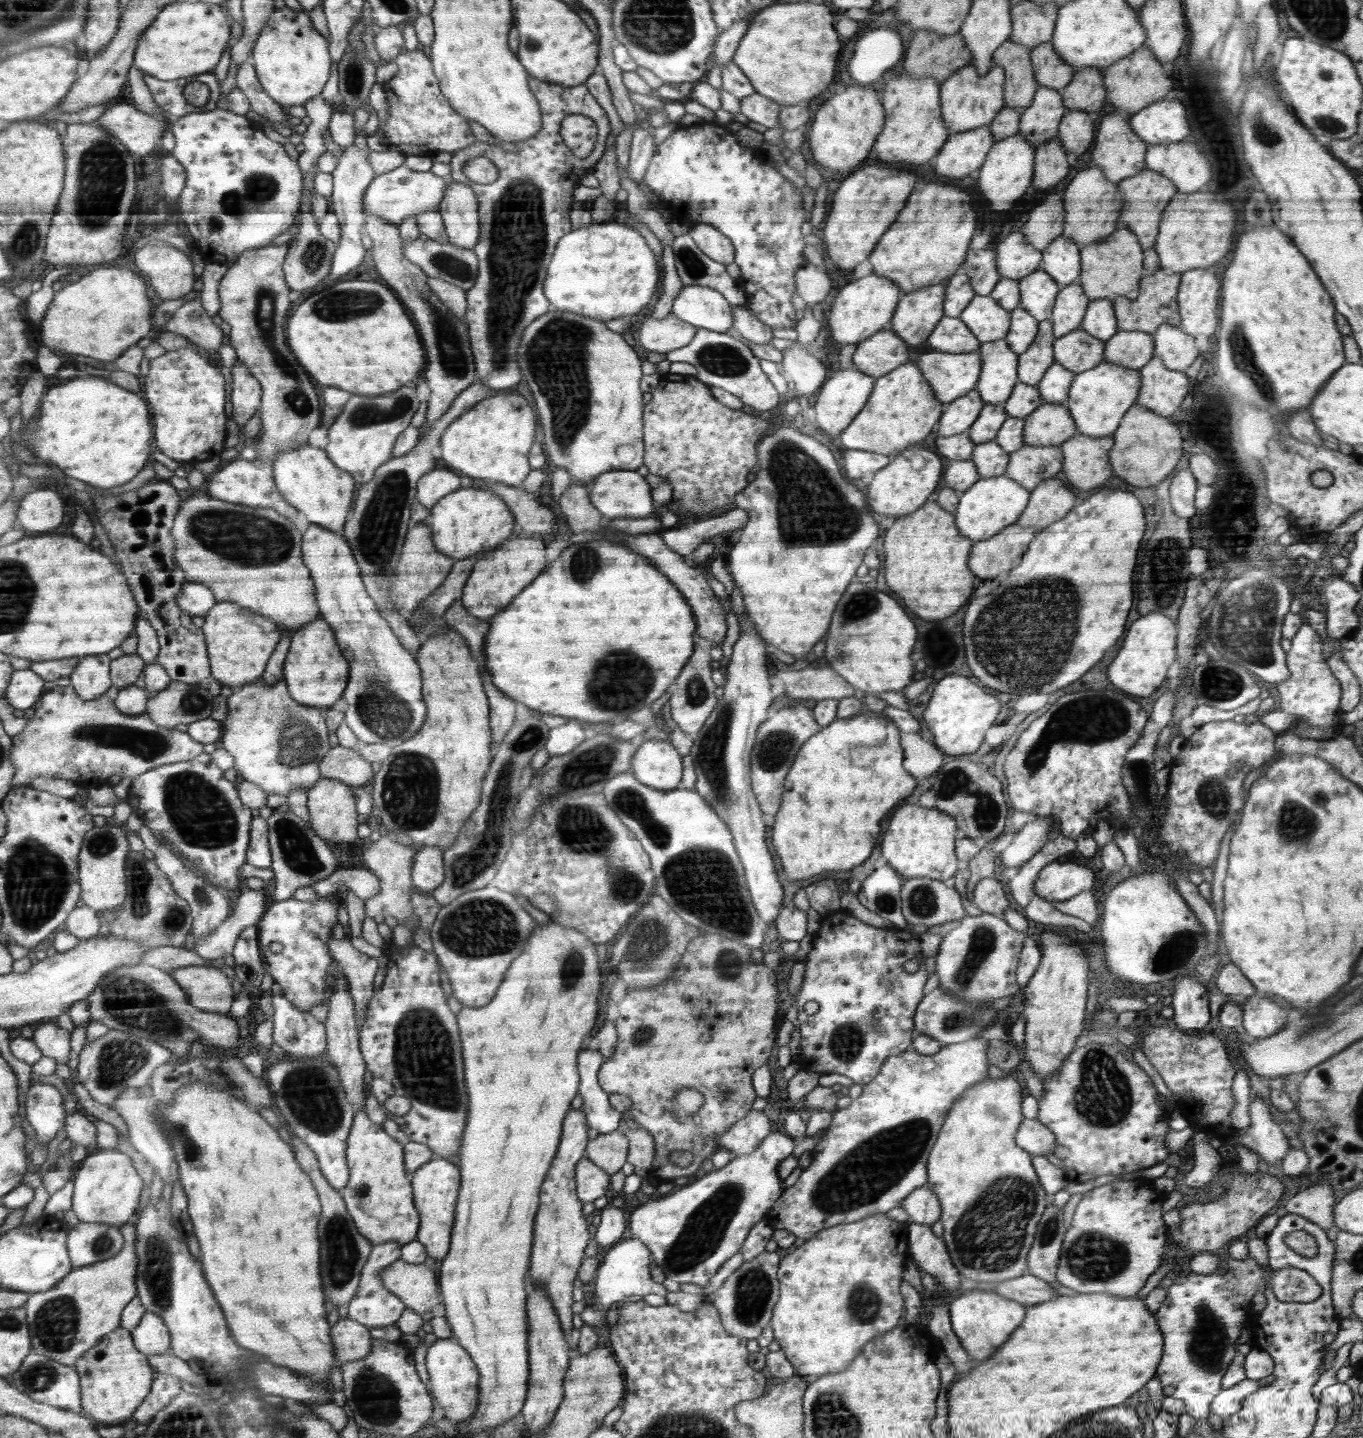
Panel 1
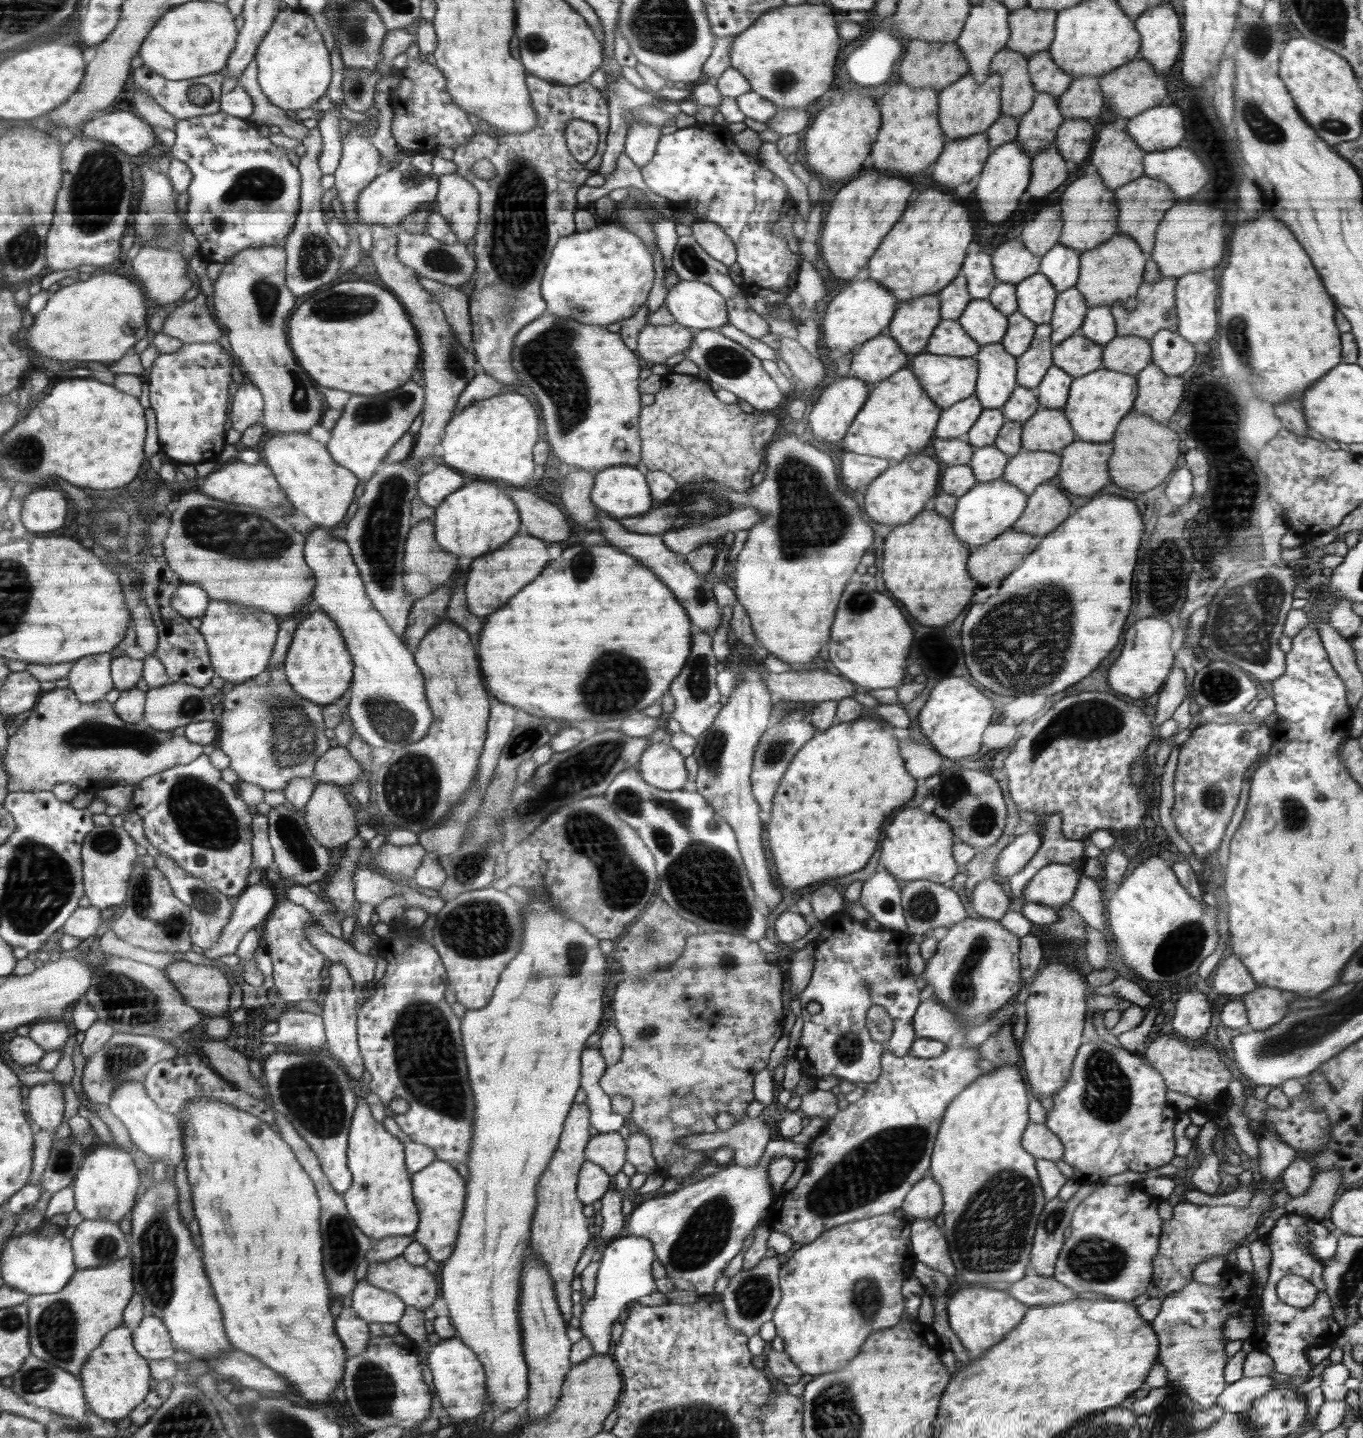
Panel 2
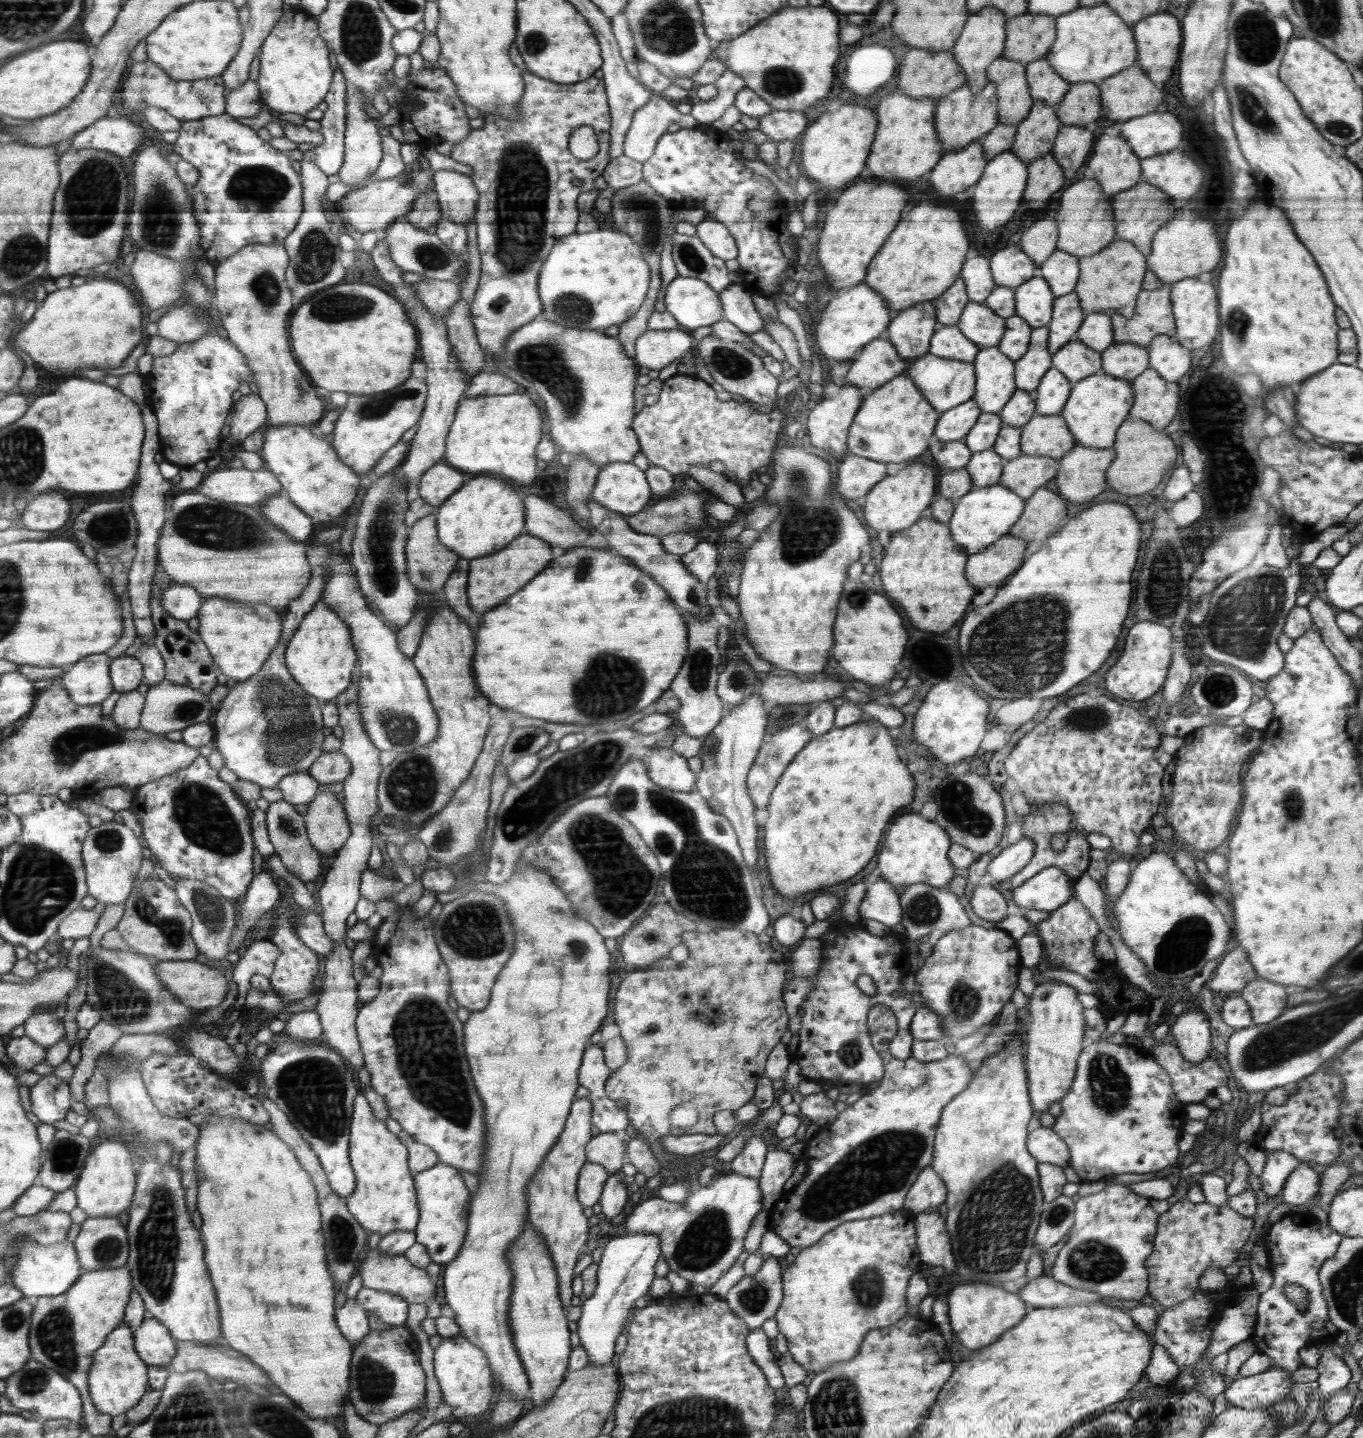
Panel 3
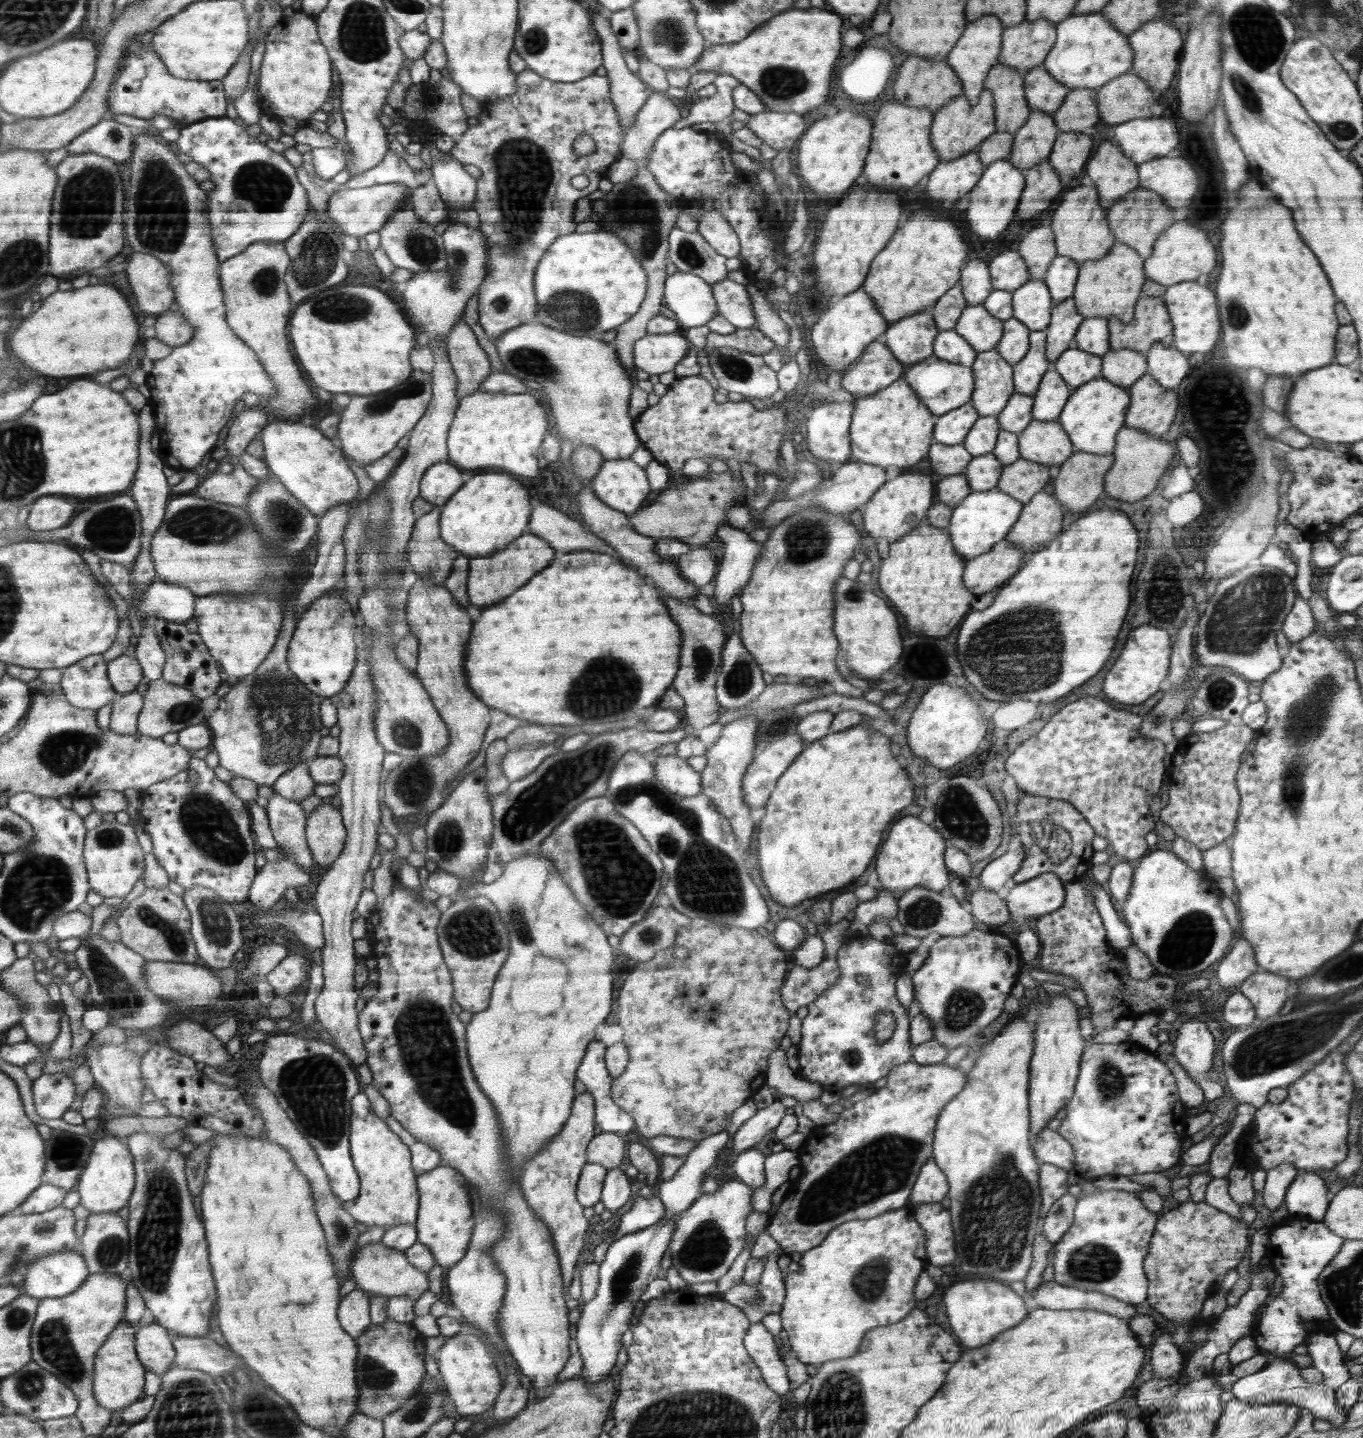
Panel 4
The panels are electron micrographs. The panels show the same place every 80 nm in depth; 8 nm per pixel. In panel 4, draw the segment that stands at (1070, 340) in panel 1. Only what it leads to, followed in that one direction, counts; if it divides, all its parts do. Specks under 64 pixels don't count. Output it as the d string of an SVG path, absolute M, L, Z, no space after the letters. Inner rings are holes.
M1072 346L1052 364L1068 382L1070 390L1077 390L1082 384L1101 376L1102 357L1084 352Z

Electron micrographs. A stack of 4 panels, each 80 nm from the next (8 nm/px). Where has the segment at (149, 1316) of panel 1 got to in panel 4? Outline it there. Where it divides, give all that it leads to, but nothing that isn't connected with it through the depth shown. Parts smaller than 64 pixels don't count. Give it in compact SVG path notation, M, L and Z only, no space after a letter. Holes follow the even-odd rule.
M160 1322L142 1327L138 1331L138 1352L141 1361L150 1371L164 1376L174 1362L176 1349L173 1334Z

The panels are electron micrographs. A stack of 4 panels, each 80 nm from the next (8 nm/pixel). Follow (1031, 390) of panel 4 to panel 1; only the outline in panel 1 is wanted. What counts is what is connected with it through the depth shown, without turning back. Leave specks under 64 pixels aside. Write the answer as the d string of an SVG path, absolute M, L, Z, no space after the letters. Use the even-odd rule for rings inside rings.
M1050 320L1040 321L1038 334L1026 352L1020 354L1017 376L1020 382L1037 386L1046 369L1055 363L1053 360L1054 345L1053 325Z

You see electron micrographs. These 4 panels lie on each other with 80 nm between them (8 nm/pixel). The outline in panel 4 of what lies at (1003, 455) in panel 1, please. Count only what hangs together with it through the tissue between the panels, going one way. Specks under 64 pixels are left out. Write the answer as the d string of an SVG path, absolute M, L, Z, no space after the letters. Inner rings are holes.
M992 453L974 456L967 464L964 475L972 491L984 492L997 488L1004 465Z

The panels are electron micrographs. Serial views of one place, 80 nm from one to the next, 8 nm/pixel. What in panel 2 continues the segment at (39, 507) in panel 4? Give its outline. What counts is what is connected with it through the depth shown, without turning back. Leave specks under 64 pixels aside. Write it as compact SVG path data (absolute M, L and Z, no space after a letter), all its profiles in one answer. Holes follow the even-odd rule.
M33 490L23 504L22 521L32 532L52 532L66 524L68 500L62 490Z

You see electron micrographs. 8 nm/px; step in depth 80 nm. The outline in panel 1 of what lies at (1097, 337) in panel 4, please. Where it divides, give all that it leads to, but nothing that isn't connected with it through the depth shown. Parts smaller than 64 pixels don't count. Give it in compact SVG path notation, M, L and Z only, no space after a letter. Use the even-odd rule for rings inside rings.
M1102 298L1092 302L1085 313L1084 322L1081 324L1082 329L1104 342L1119 331L1117 326L1111 298Z

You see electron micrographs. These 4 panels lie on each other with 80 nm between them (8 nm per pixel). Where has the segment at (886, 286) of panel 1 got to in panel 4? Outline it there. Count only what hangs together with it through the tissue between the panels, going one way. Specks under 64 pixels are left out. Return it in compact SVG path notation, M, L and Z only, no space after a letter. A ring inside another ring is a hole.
M862 288L850 293L841 299L830 302L829 308L818 318L810 332L810 342L814 345L817 360L830 370L848 370L864 354L866 348L880 336L888 331L888 324L882 317L877 302Z

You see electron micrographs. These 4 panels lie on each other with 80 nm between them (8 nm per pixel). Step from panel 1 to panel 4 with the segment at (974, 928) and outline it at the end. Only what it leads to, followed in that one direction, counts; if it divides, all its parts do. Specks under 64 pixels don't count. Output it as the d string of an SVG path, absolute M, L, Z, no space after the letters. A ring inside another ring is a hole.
M978 929L969 932L969 934L963 934L962 936L940 937L930 947L928 958L924 961L923 966L915 970L912 976L915 1008L917 1011L921 1011L926 1018L929 1018L933 1028L933 1039L938 1040L938 1043L944 1045L944 1047L947 1047L949 1050L956 1049L959 1045L966 1045L966 1042L968 1042L972 1036L976 1038L978 1032L982 1032L992 1020L996 1020L996 1018L1002 1014L1002 1010L1005 1010L1004 1000L1008 998L1008 994L1010 994L1014 982L1018 980L1018 972L1020 972L1020 952L1018 952L1018 948L1016 948L1016 942L1012 942L1012 939L997 932L995 929L987 932Z

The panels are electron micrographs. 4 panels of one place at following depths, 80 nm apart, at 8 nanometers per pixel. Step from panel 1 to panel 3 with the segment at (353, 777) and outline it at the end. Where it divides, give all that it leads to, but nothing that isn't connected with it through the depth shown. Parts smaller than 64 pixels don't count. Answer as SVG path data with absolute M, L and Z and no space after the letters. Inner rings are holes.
M340 751L326 753L310 769L311 775L319 784L344 782L352 774L352 765Z

